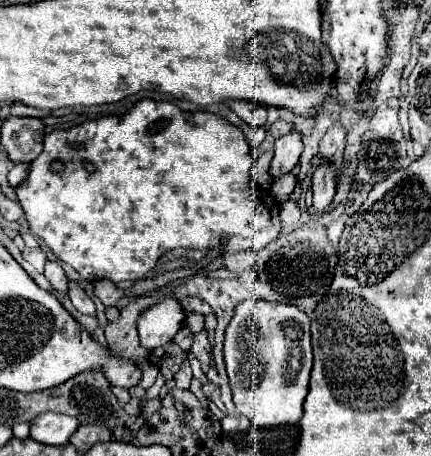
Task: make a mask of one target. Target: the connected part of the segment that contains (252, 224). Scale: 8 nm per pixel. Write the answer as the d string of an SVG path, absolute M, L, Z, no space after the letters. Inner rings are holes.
M142 99L124 115L108 115L108 117L90 119L90 121L84 121L76 127L58 129L58 131L52 131L50 135L46 135L44 137L44 151L30 163L26 179L16 187L16 195L18 195L18 203L22 205L22 209L26 213L26 219L30 223L32 233L38 235L60 261L72 265L84 281L110 279L114 283L120 283L120 281L140 279L140 275L146 275L150 271L150 267L156 265L156 261L160 259L162 253L176 249L176 247L190 247L190 249L210 247L210 249L216 249L216 247L220 247L222 239L226 239L226 241L230 241L230 243L226 243L226 251L236 253L236 251L242 251L242 249L262 249L264 245L274 241L276 235L280 233L280 215L278 215L280 205L276 203L274 197L268 197L264 203L260 203L254 197L252 177L250 177L252 165L254 165L254 157L250 153L250 145L246 141L246 135L238 127L224 121L222 117L212 115L212 113L186 113L186 111L180 111L176 105L172 105L168 101ZM58 159L64 163L64 169L52 171L52 163L58 161ZM84 163L96 165L96 171L88 173Z

